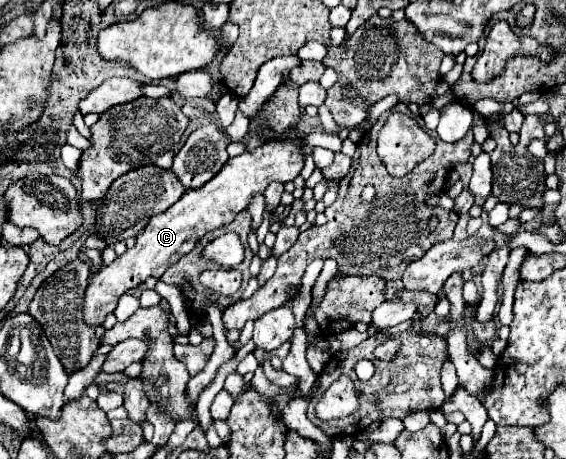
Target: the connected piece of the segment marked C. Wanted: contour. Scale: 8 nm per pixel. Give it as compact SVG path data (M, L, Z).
M297 137L285 141L267 141L253 153L243 153L229 159L223 169L203 187L187 189L179 203L175 203L175 207L169 207L165 213L151 217L147 227L137 235L137 243L133 249L127 249L113 263L103 265L97 273L93 273L91 283L85 291L83 307L87 323L101 325L105 321L105 315L115 309L119 295L123 295L131 287L137 287L149 275L159 279L165 269L169 269L177 259L189 253L205 233L229 225L233 217L247 207L253 193L265 191L265 187L273 181L293 181L303 169L303 161L305 155Z

